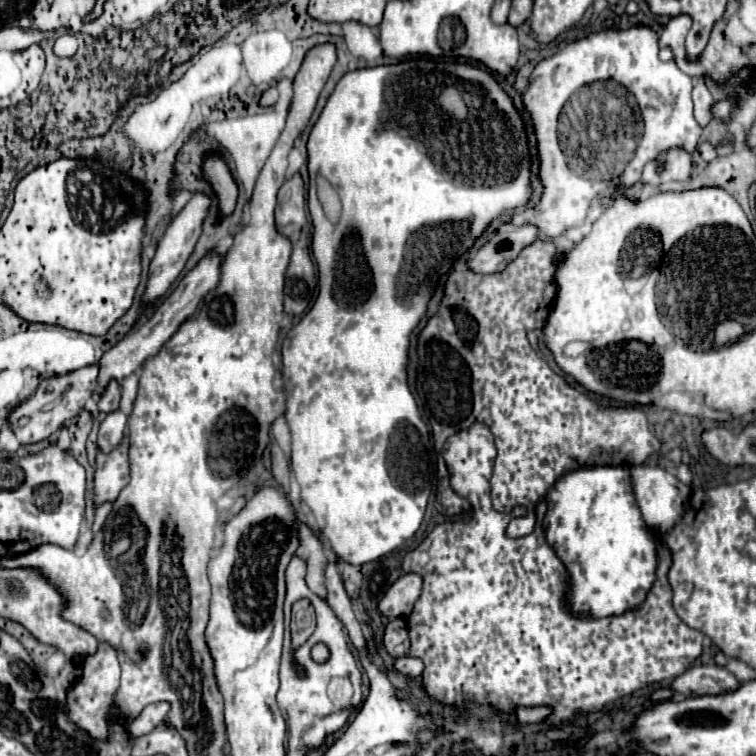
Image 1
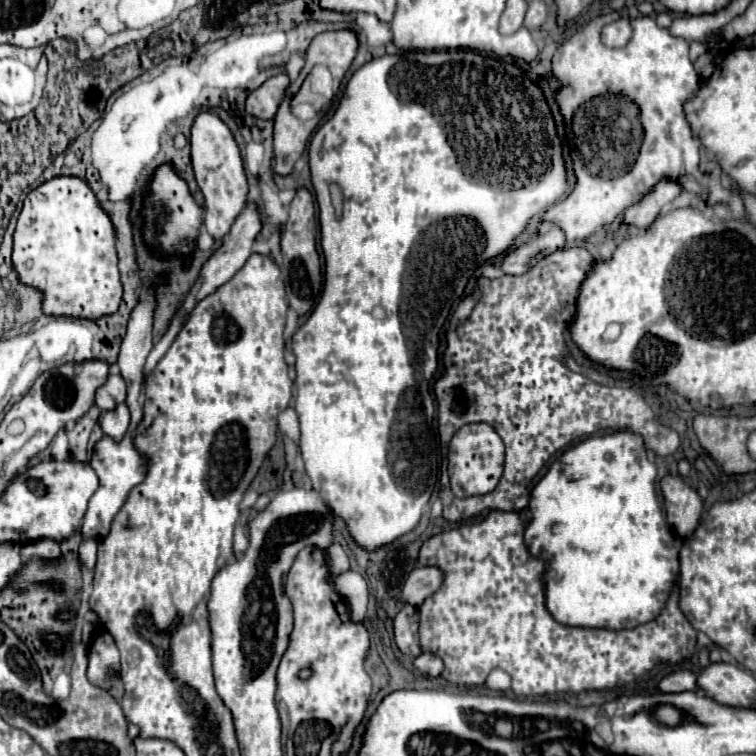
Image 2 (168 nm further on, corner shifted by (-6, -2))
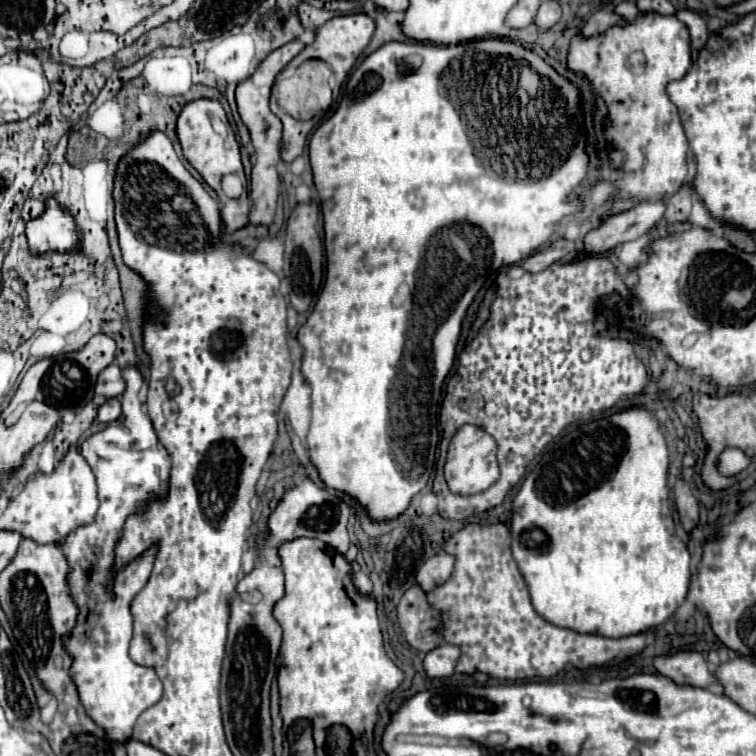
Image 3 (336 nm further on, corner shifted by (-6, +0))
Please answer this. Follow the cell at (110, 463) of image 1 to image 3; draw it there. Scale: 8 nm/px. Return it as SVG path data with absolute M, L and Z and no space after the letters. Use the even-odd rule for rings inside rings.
M126 367L122 373L126 379L126 391L122 395L122 417L110 423L104 431L88 437L80 447L80 453L92 467L98 483L100 507L96 519L88 525L82 525L80 529L74 529L60 547L72 567L68 585L80 611L72 637L64 639L66 651L74 657L70 673L86 713L100 727L104 727L110 739L124 743L130 739L138 715L154 705L162 695L162 683L154 669L134 665L128 657L128 643L132 637L130 601L150 577L154 549L146 551L140 559L118 571L114 583L116 599L108 597L106 581L114 563L114 545L120 539L126 517L130 513L142 511L148 499L164 497L168 493L170 455L164 445L160 445L152 429L152 421L142 411L142 403L138 399L138 391L142 387L140 371L136 367Z

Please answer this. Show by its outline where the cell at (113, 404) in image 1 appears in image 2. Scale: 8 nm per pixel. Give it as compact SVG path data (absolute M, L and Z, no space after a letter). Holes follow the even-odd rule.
M108 375L106 383L96 389L96 405L102 411L114 409L118 403L124 403L126 399L126 381L122 375Z

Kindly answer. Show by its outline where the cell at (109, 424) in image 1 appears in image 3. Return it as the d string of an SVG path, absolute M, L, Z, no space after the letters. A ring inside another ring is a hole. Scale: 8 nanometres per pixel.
M108 399L100 409L98 409L98 421L100 423L112 423L122 415L122 405L118 399Z

